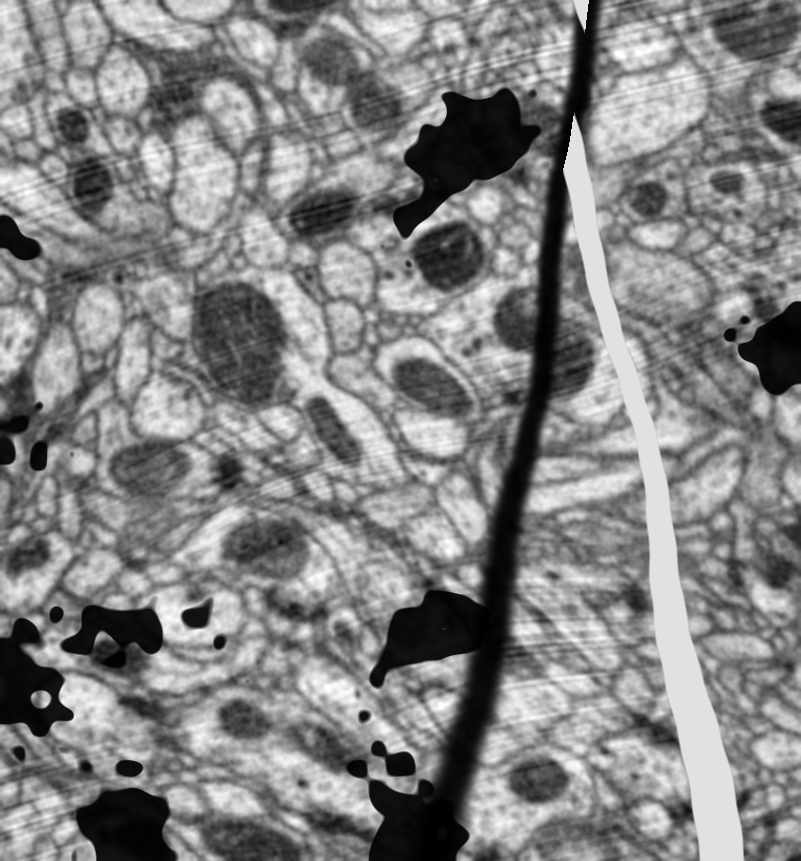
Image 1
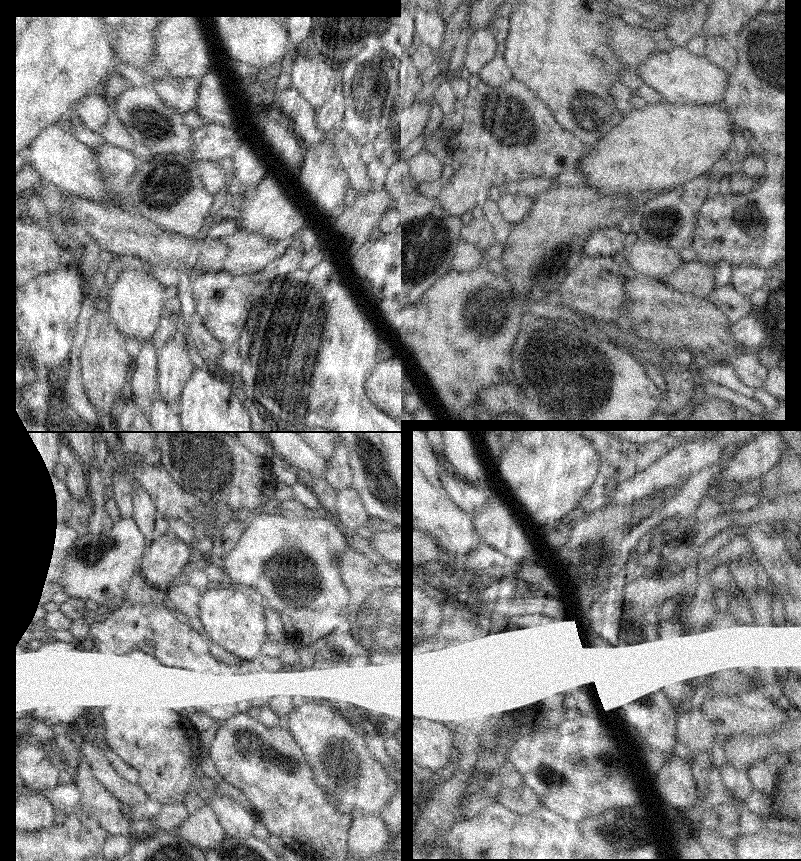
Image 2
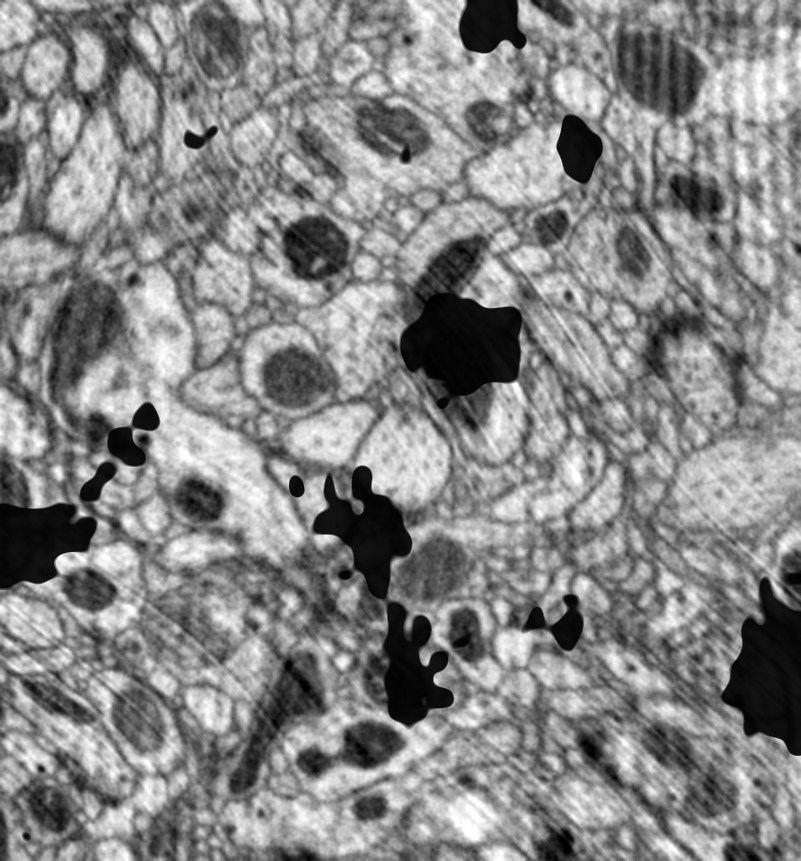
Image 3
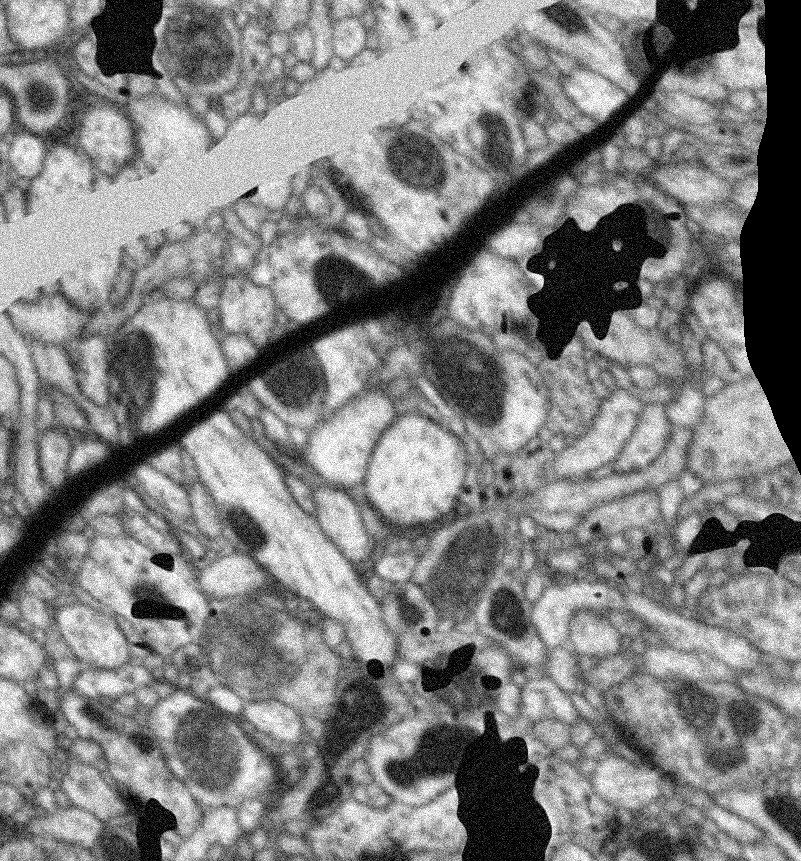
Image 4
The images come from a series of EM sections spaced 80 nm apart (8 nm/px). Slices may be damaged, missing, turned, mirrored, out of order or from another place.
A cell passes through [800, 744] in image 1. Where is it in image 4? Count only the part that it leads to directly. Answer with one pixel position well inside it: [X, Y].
[617, 782]

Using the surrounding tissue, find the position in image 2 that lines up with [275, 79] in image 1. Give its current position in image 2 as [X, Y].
[325, 113]

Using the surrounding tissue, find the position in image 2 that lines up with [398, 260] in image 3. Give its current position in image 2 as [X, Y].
[497, 257]

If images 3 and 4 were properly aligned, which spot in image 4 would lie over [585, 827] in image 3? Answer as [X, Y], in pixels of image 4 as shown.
[632, 806]

